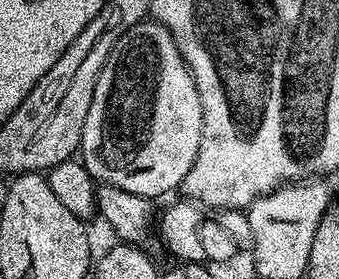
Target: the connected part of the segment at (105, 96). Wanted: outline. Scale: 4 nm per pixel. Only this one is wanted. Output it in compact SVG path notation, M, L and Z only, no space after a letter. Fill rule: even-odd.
M144 18L139 23L125 30L121 38L111 48L107 55L107 61L95 83L93 90L93 102L89 102L89 114L85 114L85 126L81 130L81 142L79 143L79 152L81 153L81 163L85 170L89 170L91 179L99 184L112 184L121 190L129 190L129 194L156 198L163 196L166 192L171 192L180 187L185 174L189 172L201 146L201 126L203 125L203 115L201 114L201 98L197 94L197 86L193 82L191 72L187 68L187 63L181 58L177 46L173 42L173 34L164 24L156 24L154 19Z

